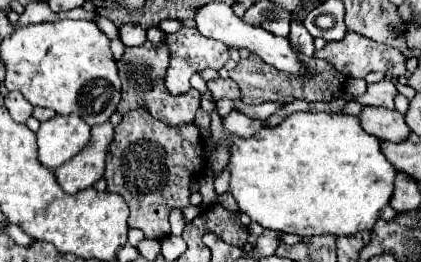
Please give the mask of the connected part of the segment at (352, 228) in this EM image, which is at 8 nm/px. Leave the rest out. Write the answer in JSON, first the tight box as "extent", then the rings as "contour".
{"extent":[205,108,397,236],"contour":[[[215,108],[211,114],[211,138],[205,144],[205,160],[221,144],[229,148],[229,192],[233,194],[239,212],[247,214],[251,222],[257,222],[267,230],[297,236],[349,236],[361,230],[373,230],[375,222],[379,220],[381,208],[389,204],[393,180],[397,174],[397,170],[391,164],[387,164],[387,158],[381,152],[379,138],[363,132],[357,116],[341,116],[327,112],[295,112],[277,126],[263,128],[251,138],[239,138],[227,132],[223,118]]]}

